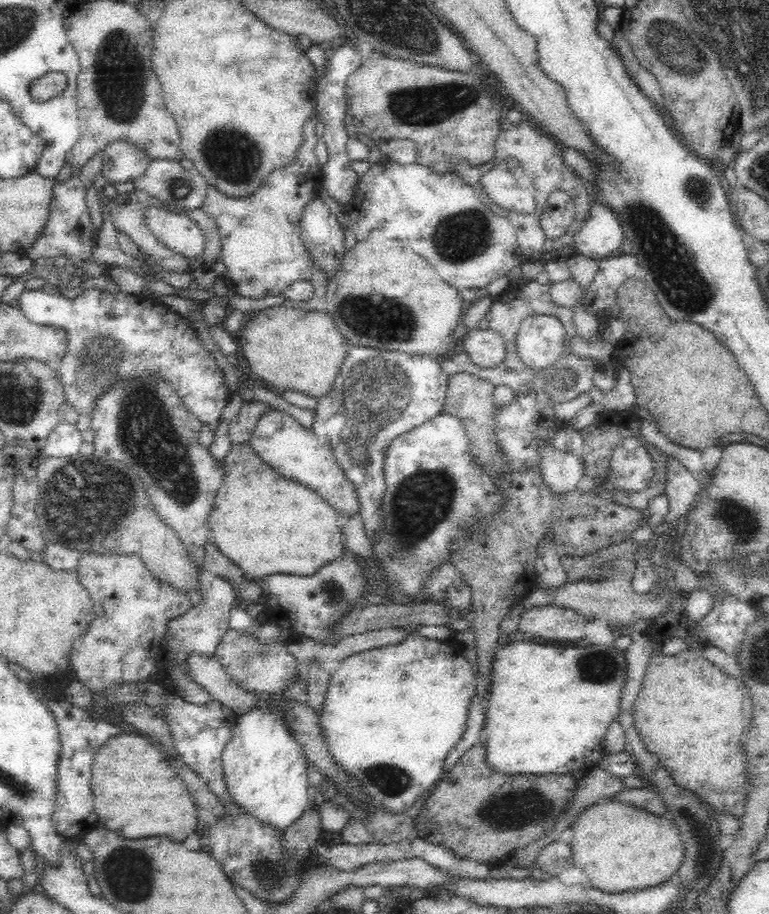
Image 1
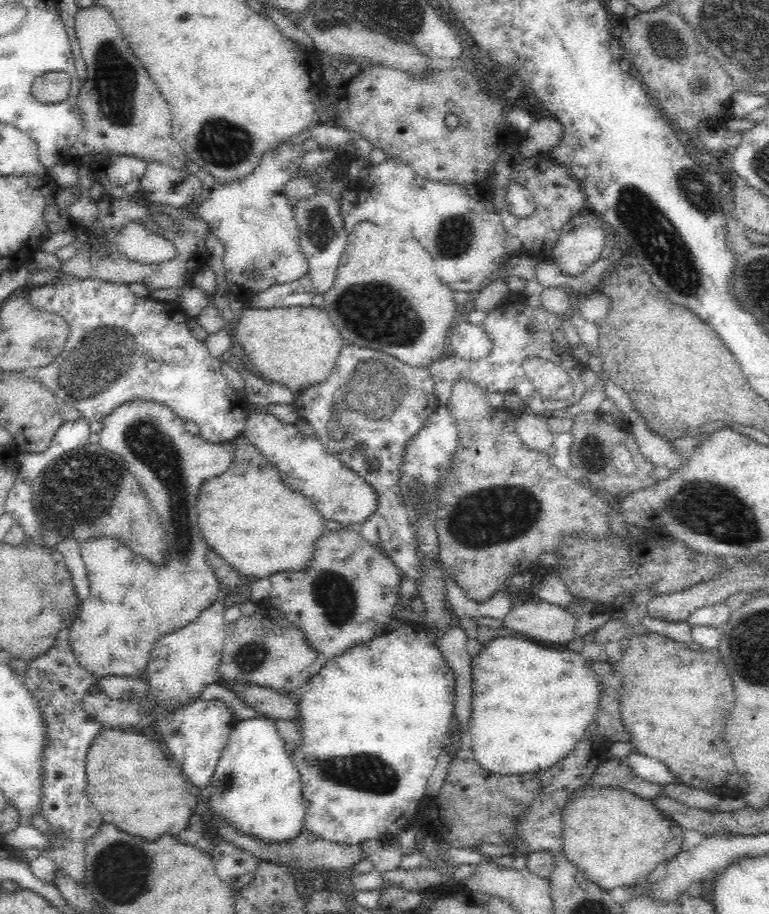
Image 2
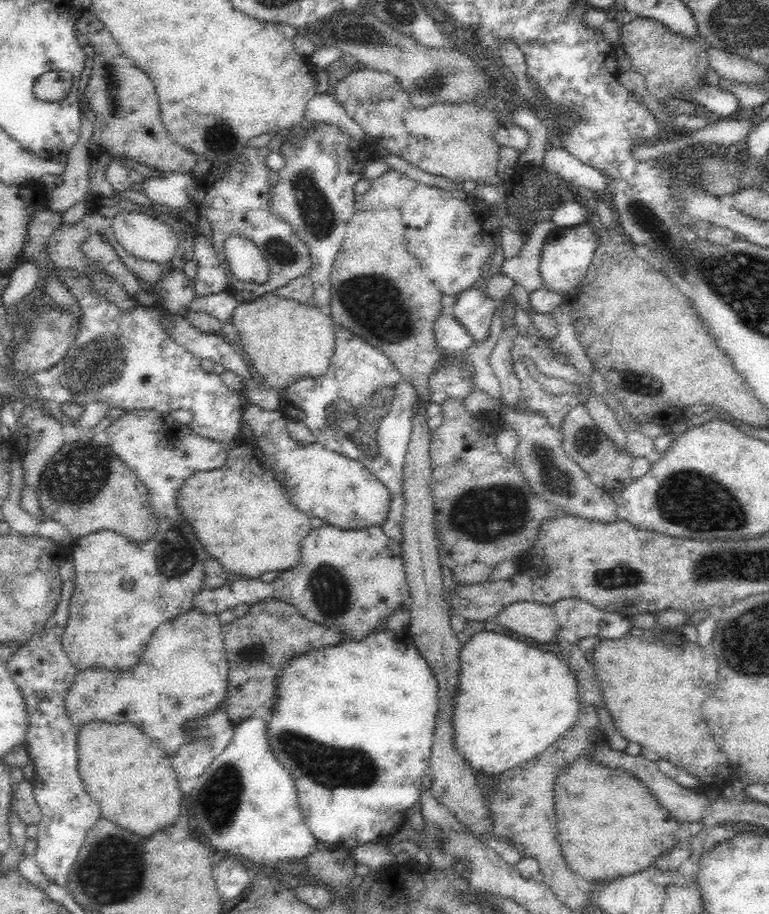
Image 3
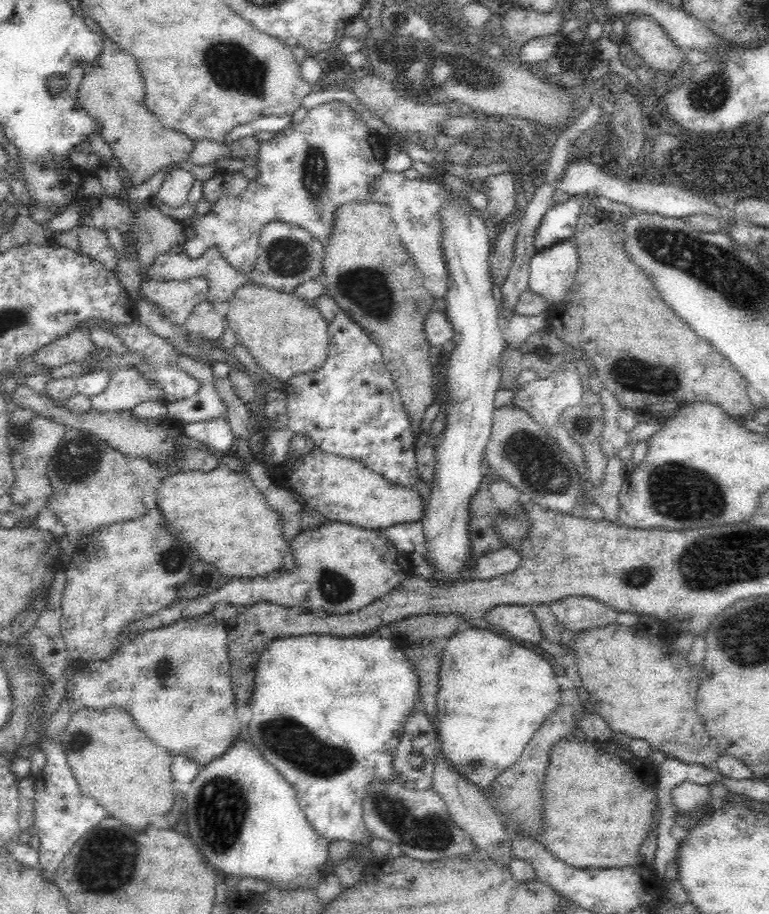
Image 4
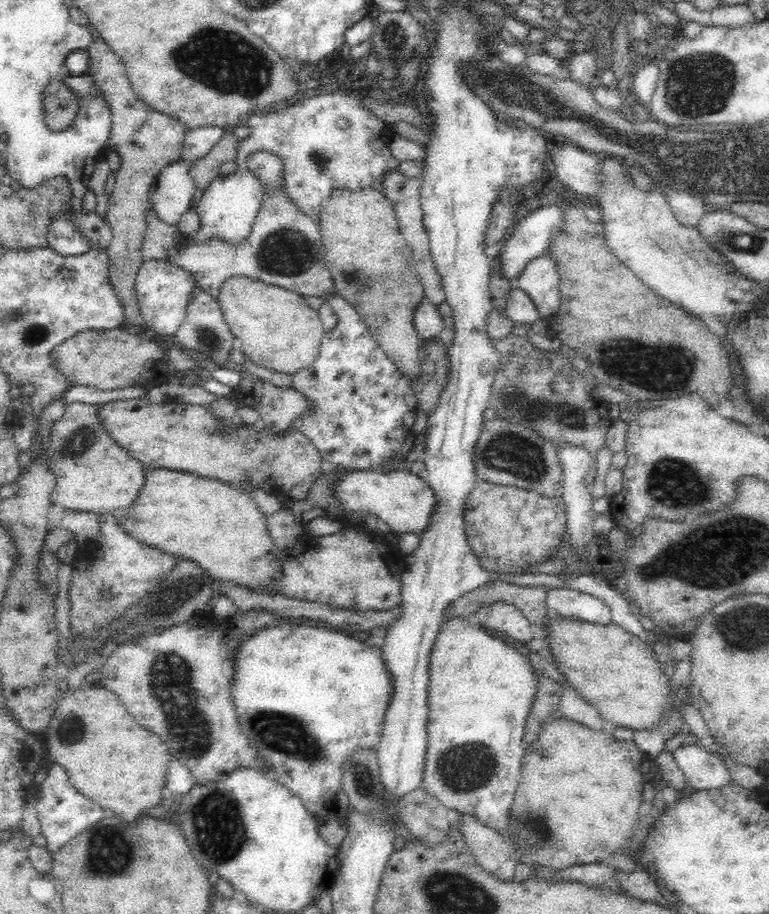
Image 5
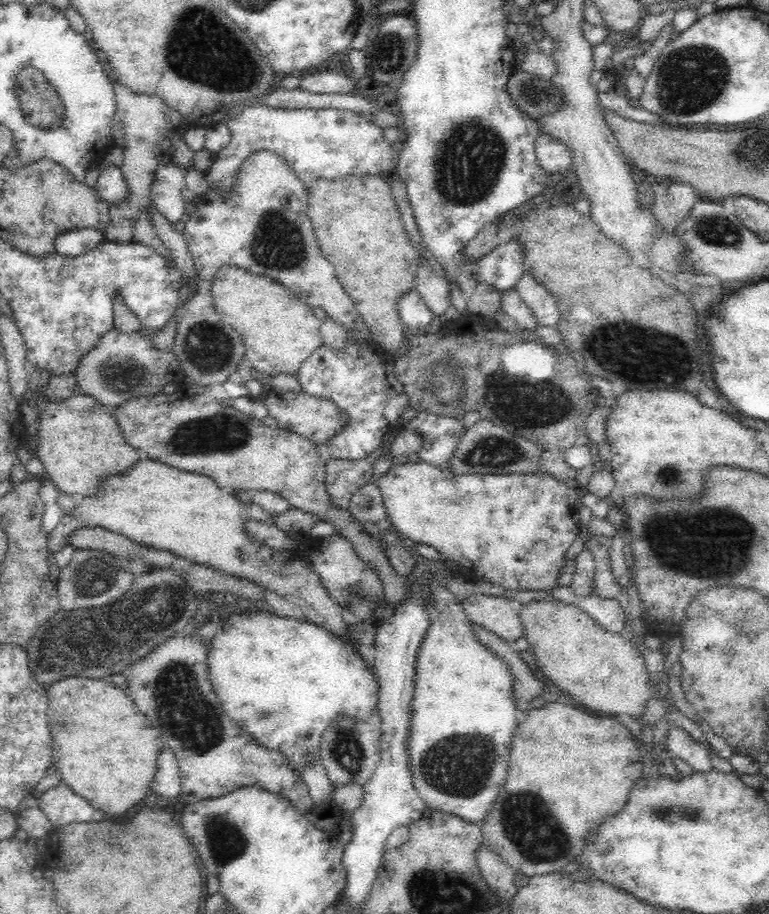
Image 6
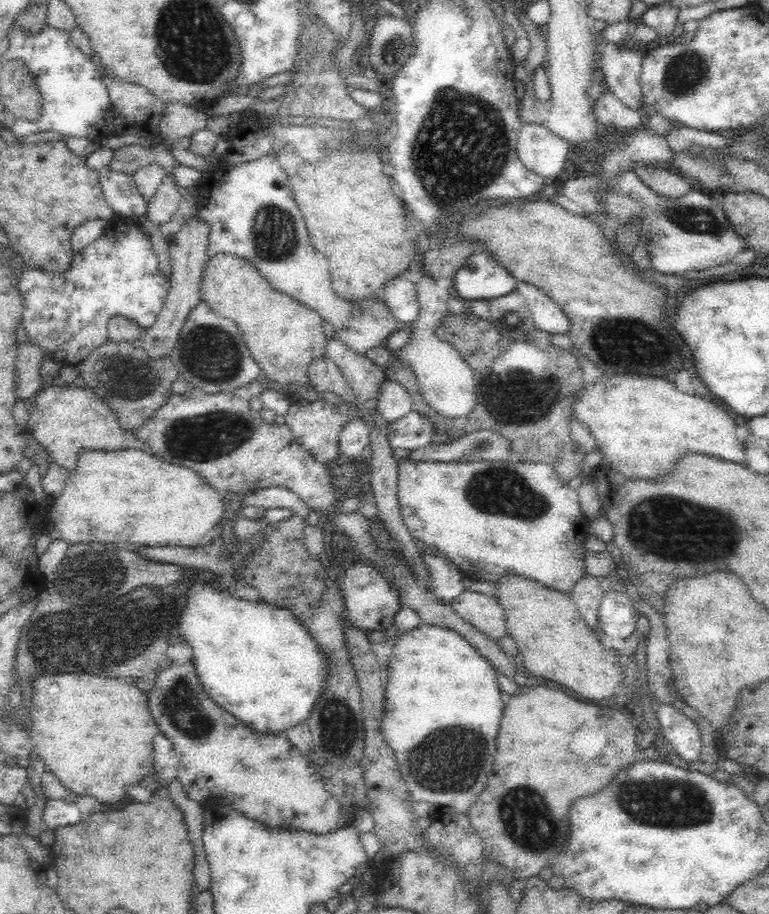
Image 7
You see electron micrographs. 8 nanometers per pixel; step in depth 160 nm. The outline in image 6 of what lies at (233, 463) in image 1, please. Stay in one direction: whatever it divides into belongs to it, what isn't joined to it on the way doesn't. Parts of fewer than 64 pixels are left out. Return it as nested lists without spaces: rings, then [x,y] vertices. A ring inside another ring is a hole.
[[[146,457],[131,466],[125,475],[110,476],[102,483],[99,495],[84,498],[73,510],[73,515],[63,515],[59,525],[47,535],[49,552],[54,554],[68,545],[70,532],[78,528],[102,527],[130,538],[132,542],[170,552],[194,565],[208,565],[216,571],[259,584],[299,606],[310,623],[323,627],[354,647],[358,646],[348,638],[347,625],[342,619],[344,607],[330,599],[316,571],[310,567],[290,570],[292,553],[270,548],[247,535],[242,516],[246,504],[233,492],[222,492],[208,476],[186,472]]]

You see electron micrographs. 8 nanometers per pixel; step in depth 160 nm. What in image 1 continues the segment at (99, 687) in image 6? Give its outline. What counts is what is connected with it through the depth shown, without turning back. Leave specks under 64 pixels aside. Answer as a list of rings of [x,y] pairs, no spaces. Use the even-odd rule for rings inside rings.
[[[120,733],[95,752],[91,789],[97,820],[124,838],[170,836],[180,842],[196,830],[196,804],[186,784],[172,772],[156,744],[142,734]]]

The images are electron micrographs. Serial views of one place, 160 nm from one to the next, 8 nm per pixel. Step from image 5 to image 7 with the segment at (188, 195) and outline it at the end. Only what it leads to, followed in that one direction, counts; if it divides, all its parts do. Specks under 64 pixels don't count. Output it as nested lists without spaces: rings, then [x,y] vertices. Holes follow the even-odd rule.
[[[166,173],[162,184],[148,205],[145,217],[159,226],[171,221],[172,216],[177,212],[180,201],[185,197],[178,191],[178,188],[176,181]]]

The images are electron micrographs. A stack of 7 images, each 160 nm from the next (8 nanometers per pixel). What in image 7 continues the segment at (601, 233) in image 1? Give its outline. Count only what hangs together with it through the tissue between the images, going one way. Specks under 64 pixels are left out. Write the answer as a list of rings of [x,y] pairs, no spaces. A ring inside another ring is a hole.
[[[518,280],[516,288],[520,296],[526,299],[537,330],[549,334],[568,332],[568,316],[547,294],[522,280]]]

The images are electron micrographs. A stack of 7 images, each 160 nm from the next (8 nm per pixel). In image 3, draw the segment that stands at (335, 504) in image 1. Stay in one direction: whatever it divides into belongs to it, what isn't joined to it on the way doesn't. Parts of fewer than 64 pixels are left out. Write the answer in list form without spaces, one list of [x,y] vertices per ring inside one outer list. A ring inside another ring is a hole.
[[[247,403],[242,422],[251,428],[249,442],[260,447],[264,460],[272,466],[276,481],[291,503],[308,516],[321,518],[325,524],[338,528],[356,529],[382,524],[391,507],[388,488],[356,460],[318,443],[296,442],[288,432],[287,420],[280,409],[268,411]]]

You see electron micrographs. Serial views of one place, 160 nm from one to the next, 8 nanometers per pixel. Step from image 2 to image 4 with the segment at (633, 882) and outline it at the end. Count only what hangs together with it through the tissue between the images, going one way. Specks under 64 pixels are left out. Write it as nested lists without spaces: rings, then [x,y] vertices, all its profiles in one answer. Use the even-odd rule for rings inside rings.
[[[574,736],[567,741],[558,741],[551,748],[548,768],[543,782],[543,822],[546,828],[544,828],[544,834],[540,836],[540,843],[549,854],[552,854],[557,860],[574,869],[634,867],[639,863],[638,854],[641,846],[647,840],[649,833],[655,829],[655,826],[658,828],[659,823],[660,808],[657,806],[657,788],[654,788],[654,784],[650,784],[652,778],[654,778],[654,770],[650,770],[650,768],[652,768],[652,764],[650,764],[650,760],[647,757],[638,757],[632,751],[622,749],[616,742],[590,742],[583,736]]]

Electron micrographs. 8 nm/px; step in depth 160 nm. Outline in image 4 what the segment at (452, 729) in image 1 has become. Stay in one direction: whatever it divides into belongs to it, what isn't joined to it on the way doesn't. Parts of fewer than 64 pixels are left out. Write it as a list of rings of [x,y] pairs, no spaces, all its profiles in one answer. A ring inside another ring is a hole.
[[[302,635],[295,637],[284,637],[273,640],[268,646],[267,651],[259,658],[259,663],[255,668],[255,687],[249,702],[252,710],[252,719],[249,723],[249,740],[262,753],[262,756],[270,763],[295,790],[299,808],[302,809],[304,816],[308,819],[310,827],[322,836],[329,844],[346,840],[350,843],[366,843],[372,838],[368,825],[364,823],[363,802],[367,798],[367,792],[371,790],[374,781],[382,783],[398,783],[397,772],[393,767],[395,748],[400,742],[400,735],[407,718],[411,712],[419,706],[419,676],[413,665],[413,660],[406,654],[401,639],[392,636],[390,638],[382,635],[366,636],[363,638],[335,637],[330,635]]]

